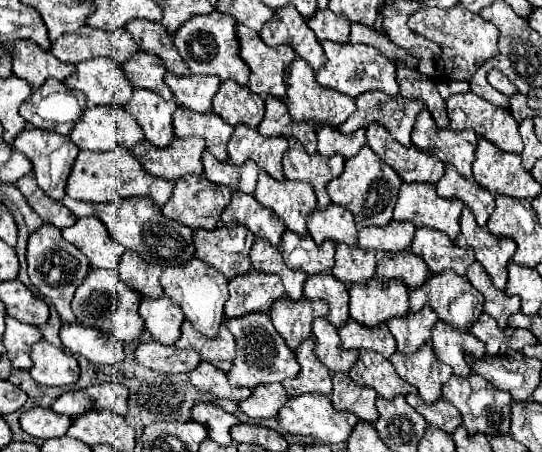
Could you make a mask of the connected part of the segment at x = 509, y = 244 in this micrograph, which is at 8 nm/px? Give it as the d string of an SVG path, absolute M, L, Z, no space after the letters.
M470 208L462 210L460 226L462 226L462 232L456 238L456 244L470 246L476 254L476 260L484 266L484 270L492 278L494 286L498 290L504 290L508 280L508 262L512 260L516 252L514 240L490 236L488 228L482 228L476 224Z

